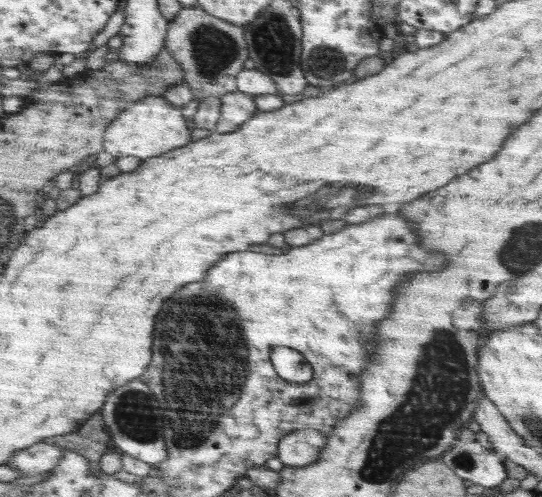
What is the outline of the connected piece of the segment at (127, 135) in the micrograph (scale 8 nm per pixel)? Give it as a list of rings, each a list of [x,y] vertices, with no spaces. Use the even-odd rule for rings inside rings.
[[[148,96],[138,100],[118,112],[118,116],[106,126],[104,151],[117,158],[133,155],[145,160],[182,147],[192,142],[192,133],[182,114],[181,106],[173,106],[163,96]]]

